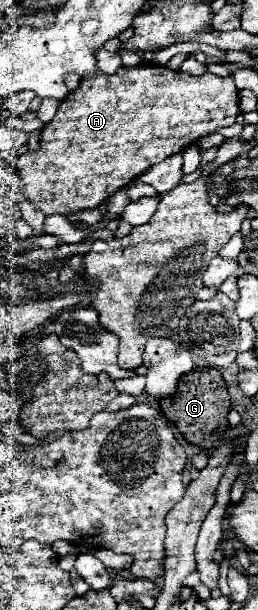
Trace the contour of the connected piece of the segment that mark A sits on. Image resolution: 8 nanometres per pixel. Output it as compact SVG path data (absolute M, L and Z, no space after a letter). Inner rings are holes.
M157 64L121 66L111 76L103 72L91 74L91 78L81 78L79 88L67 94L59 104L55 118L41 132L41 146L35 152L19 156L17 170L21 176L21 192L45 216L61 214L71 218L85 208L97 208L119 188L141 176L153 164L163 162L167 156L183 152L199 138L209 136L223 126L233 126L239 112L233 76L215 76L211 72L191 76Z

